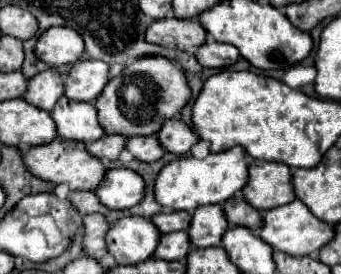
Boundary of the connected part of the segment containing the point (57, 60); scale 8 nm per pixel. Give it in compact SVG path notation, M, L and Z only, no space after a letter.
M53 26L41 34L35 54L49 66L75 64L83 54L83 38L67 26Z

